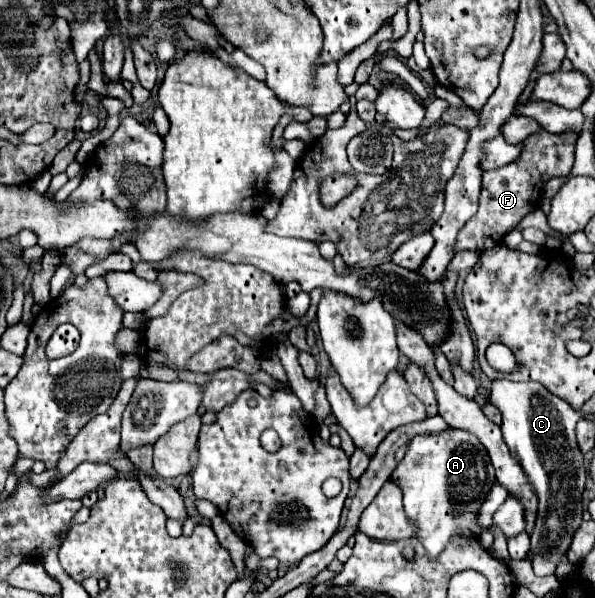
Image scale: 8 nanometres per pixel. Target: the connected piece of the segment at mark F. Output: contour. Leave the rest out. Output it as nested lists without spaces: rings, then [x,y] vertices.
[[[537,131],[523,141],[523,151],[513,163],[495,171],[483,173],[483,189],[479,199],[479,211],[459,231],[455,251],[485,251],[503,241],[503,237],[515,229],[515,225],[533,209],[539,207],[545,179],[565,177],[571,173],[575,163],[575,131],[547,133]]]

